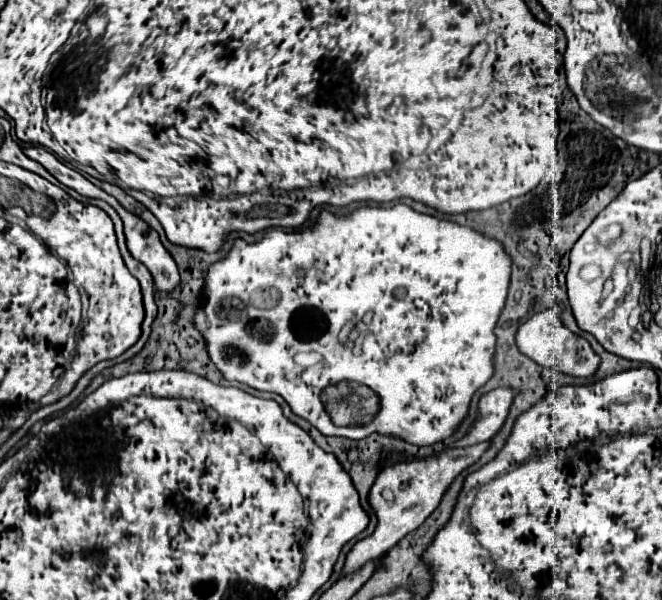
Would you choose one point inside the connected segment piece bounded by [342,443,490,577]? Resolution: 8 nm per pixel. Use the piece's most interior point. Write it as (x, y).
(417, 486)

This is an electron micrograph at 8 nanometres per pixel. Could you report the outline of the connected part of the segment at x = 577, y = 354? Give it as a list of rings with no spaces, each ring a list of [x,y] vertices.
[[[554,309],[536,313],[526,323],[522,323],[516,333],[516,345],[526,357],[534,359],[538,365],[544,365],[544,367],[550,367],[550,369],[556,369],[574,377],[590,377],[598,369],[598,363],[600,363],[600,357],[592,351],[590,343],[584,337],[572,333],[562,323],[560,315]]]

